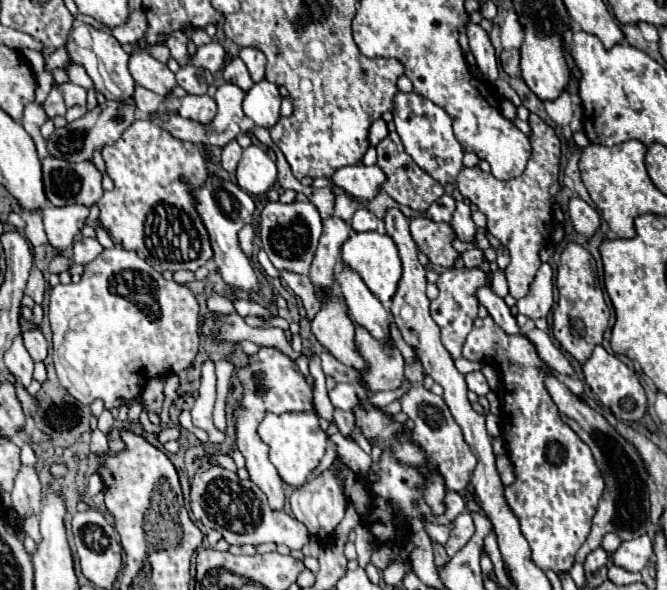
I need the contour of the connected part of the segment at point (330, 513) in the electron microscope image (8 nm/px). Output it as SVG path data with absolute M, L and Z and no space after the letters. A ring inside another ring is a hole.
M329 469L329 471L321 473L319 477L307 481L303 487L295 489L289 503L291 503L291 509L293 509L293 517L297 521L301 521L315 539L329 541L331 531L343 519L345 507L347 507L347 501L345 501L345 495L343 495L343 481L337 475L333 475L333 471Z

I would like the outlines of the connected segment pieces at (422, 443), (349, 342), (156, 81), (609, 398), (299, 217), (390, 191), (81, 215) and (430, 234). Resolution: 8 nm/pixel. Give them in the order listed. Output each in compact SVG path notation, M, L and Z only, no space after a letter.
M415 355L415 363L405 363L405 381L409 383L409 391L399 397L399 403L401 403L403 413L415 423L415 427L411 431L413 441L427 455L427 465L425 465L425 469L419 469L419 471L421 473L431 473L431 471L439 473L445 481L445 489L459 493L471 481L471 473L477 465L477 459L471 453L471 449L467 447L467 441L463 439L463 433L459 431L459 425L455 423L443 397L437 397L435 393L425 389L423 379L425 379L425 371L423 371L423 365L419 363L419 357Z
M329 295L321 305L321 311L311 321L311 329L321 341L321 345L333 353L341 363L351 365L355 369L365 369L363 357L355 347L355 325L347 315L345 303Z
M137 49L135 53L131 53L129 71L137 85L163 97L167 97L167 93L177 85L175 75L169 71L169 67L153 59L145 49Z
M597 345L593 349L593 355L583 363L583 375L585 375L585 383L591 387L591 391L599 397L599 401L603 405L607 405L613 411L613 415L617 419L633 423L633 421L639 421L645 415L645 411L647 411L647 395L645 395L645 389L641 387L635 371L631 371L615 355L607 353L601 345Z
M271 201L261 211L263 249L267 251L275 269L279 269L279 271L307 275L321 231L323 231L323 227L321 227L319 211L315 211L315 207L309 201L307 203L281 203L281 201L273 203Z
M391 131L383 141L379 141L377 145L377 165L381 167L381 171L385 173L385 183L381 187L381 191L385 191L391 199L395 199L399 205L405 205L417 213L425 213L427 207L431 203L435 203L435 199L445 195L445 189L431 179L405 151L399 135L395 131Z
M69 205L69 207L45 207L43 209L43 223L49 243L57 251L65 251L71 241L77 237L85 219L89 215L89 207L85 205Z
M427 217L411 219L411 237L417 249L425 253L433 265L441 267L455 265L459 253L451 245L455 233L447 223L435 223Z

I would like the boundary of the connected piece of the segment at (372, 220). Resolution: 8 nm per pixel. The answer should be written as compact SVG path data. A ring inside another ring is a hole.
M359 207L359 209L355 211L353 219L351 219L351 229L357 231L357 233L363 233L363 231L375 231L375 229L377 229L377 217L375 217L371 211Z

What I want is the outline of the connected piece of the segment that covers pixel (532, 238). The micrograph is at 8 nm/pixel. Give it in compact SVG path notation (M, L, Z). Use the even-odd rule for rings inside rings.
M535 113L529 115L527 123L531 127L529 141L533 151L523 175L509 181L499 181L491 173L481 171L479 165L475 165L463 167L463 171L457 177L459 193L473 205L477 205L481 213L485 213L487 231L509 251L511 261L505 267L505 277L509 283L509 295L513 295L515 299L527 295L529 283L533 281L541 265L539 251L551 241L551 233L555 227L553 203L559 191L559 137Z

